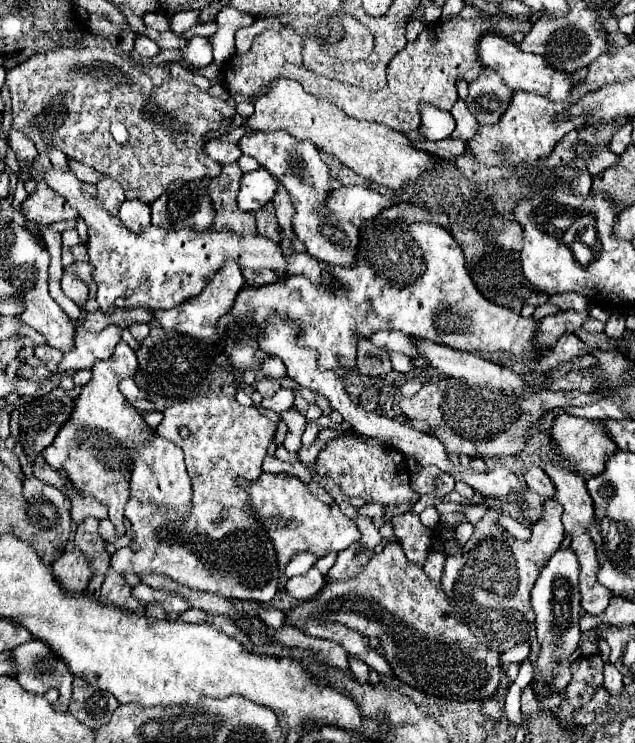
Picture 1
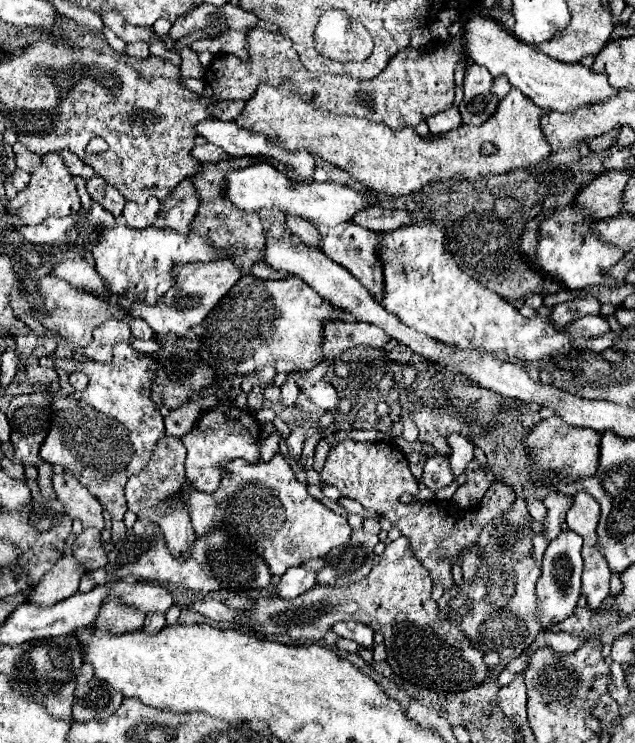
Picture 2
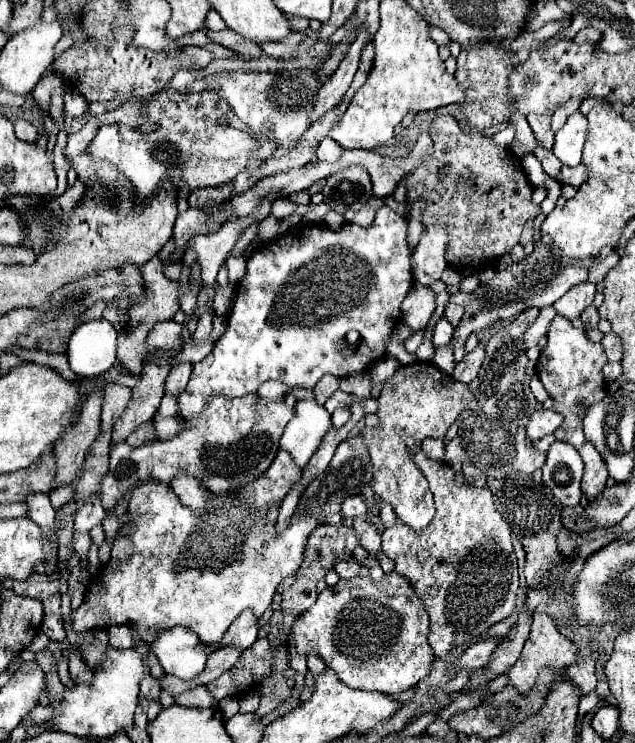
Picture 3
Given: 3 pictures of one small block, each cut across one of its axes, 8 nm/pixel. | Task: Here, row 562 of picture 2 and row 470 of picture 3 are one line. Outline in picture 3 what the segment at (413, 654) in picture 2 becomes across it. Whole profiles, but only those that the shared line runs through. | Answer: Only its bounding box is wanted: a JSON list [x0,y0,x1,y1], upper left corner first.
[362,362,474,530]

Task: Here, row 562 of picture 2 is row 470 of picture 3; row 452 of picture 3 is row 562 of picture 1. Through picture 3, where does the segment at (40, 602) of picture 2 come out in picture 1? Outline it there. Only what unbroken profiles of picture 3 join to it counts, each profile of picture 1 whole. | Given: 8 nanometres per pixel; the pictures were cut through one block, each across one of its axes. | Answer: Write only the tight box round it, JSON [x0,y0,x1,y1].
[52,550,92,594]

